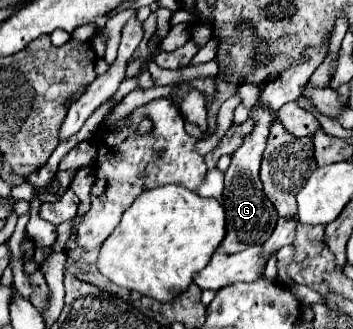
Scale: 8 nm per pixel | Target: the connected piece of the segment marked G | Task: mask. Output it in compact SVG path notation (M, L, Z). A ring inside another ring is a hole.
M256 104L252 108L252 120L254 120L254 130L244 138L242 146L232 154L232 162L230 162L228 170L224 172L226 178L224 178L224 202L222 202L222 206L226 210L226 236L224 236L218 250L226 252L226 254L236 254L236 252L248 248L250 244L268 240L268 236L272 234L276 220L278 220L276 208L264 196L262 182L258 178L262 152L266 148L266 138L270 132L270 124L274 120L274 112L264 108L262 104Z

